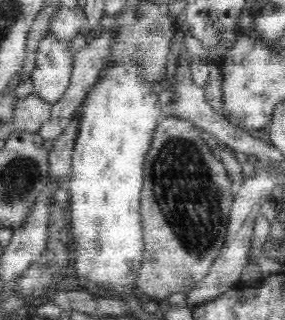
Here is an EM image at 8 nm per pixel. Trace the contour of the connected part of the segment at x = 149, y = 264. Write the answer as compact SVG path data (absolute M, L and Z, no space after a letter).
M161 117L153 136L145 162L145 186L141 200L141 216L145 228L145 256L143 270L138 272L138 292L147 299L161 301L174 292L187 292L209 272L225 242L227 225L235 190L227 179L227 171L212 156L211 149L199 137L199 128L190 120Z

